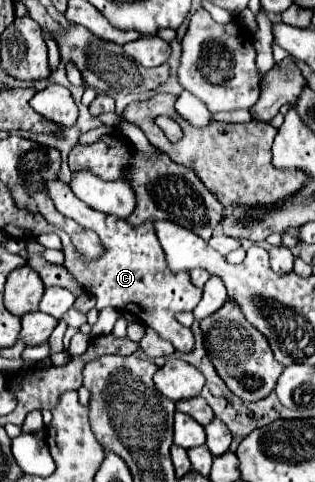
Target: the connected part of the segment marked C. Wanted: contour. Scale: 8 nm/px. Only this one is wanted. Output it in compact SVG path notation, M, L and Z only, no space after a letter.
M47 181L43 191L49 195L53 205L65 217L79 221L85 229L95 231L103 245L105 253L91 263L81 261L75 249L63 249L63 267L79 281L79 285L95 297L97 309L113 307L117 311L127 311L137 317L143 325L151 325L163 339L169 339L177 351L191 351L193 349L193 333L189 327L181 327L175 321L175 313L179 311L193 311L199 303L201 289L191 283L187 271L171 271L167 269L167 261L163 257L163 249L159 239L155 237L153 221L145 221L143 225L129 225L119 217L107 217L107 213L99 213L83 203L71 187L63 181Z

